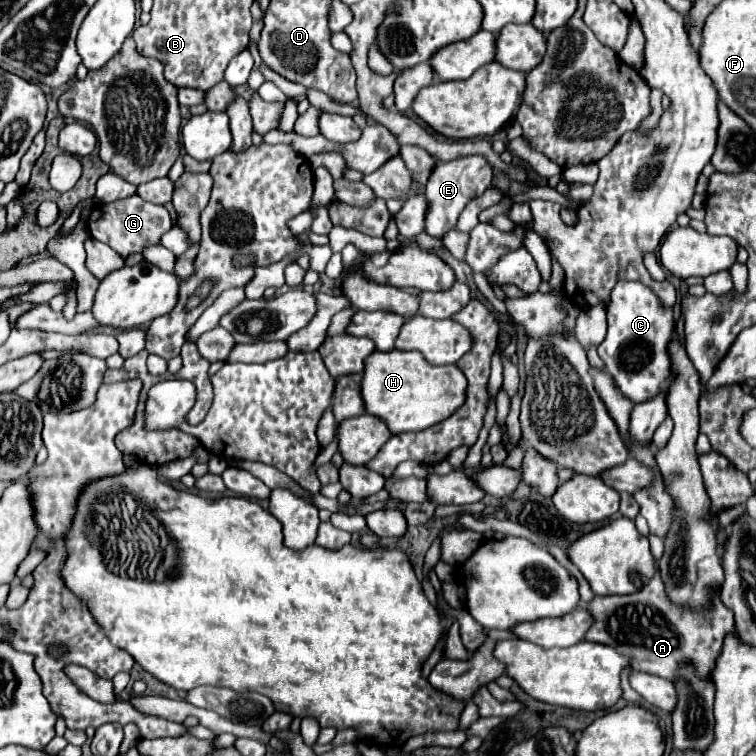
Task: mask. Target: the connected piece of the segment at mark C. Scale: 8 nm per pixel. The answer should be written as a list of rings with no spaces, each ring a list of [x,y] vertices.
[[[631,280],[617,282],[607,304],[607,336],[597,352],[617,388],[635,404],[657,396],[661,382],[671,376],[669,342],[673,332],[673,308],[661,308],[657,294],[649,286]]]

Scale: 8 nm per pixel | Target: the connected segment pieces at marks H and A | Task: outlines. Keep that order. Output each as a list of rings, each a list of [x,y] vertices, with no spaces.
[[[375,350],[365,360],[365,372],[361,382],[363,402],[369,414],[387,422],[393,434],[409,432],[407,428],[425,430],[437,422],[449,418],[465,402],[467,378],[457,366],[433,366],[425,362],[421,352]]]
[[[655,574],[653,580],[627,596],[595,596],[587,604],[589,614],[593,616],[593,626],[587,630],[585,640],[599,642],[617,648],[619,654],[627,654],[633,670],[657,674],[673,682],[679,668],[689,660],[695,666],[699,676],[707,676],[713,672],[715,658],[721,652],[723,638],[729,632],[735,632],[733,614],[721,604],[719,596],[715,598],[715,610],[697,614],[691,610],[679,610],[671,606],[665,596],[661,576]]]

